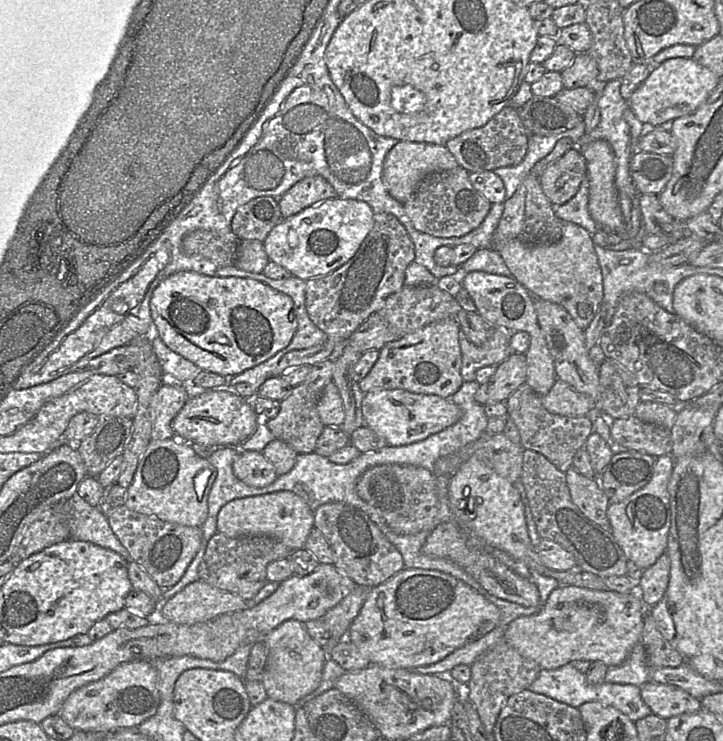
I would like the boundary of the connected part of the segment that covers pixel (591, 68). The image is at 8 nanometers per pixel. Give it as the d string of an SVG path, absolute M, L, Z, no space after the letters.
M588 53L576 54L570 66L560 74L564 89L595 87L598 84L597 63Z

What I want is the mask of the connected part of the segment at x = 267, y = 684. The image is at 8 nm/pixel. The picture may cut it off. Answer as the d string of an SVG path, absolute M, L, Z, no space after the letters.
M287 620L263 639L268 646L268 658L261 679L267 696L273 700L298 706L321 683L323 667L328 659L325 648L318 645L307 632L305 623Z

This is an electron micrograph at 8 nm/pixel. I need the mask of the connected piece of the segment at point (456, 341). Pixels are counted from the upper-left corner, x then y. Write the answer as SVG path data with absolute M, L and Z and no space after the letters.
M448 318L424 326L386 343L368 374L358 383L367 393L371 390L403 389L417 394L449 398L464 382L460 373L461 330L456 318Z

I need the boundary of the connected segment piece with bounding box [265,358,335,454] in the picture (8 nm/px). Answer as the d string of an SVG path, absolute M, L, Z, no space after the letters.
M334 358L312 365L306 379L292 387L288 395L280 401L278 414L265 420L275 438L288 444L298 454L314 452L317 439L325 427L319 417L317 405L325 386L333 380L334 369Z

